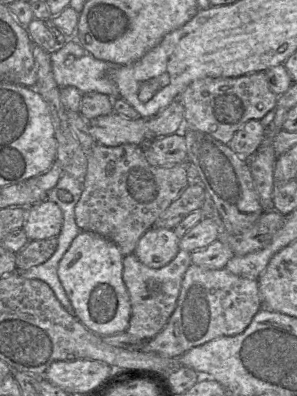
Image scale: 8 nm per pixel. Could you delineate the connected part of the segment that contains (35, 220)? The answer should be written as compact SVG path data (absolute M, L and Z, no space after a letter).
M45 200L28 207L22 226L29 241L57 237L61 231L63 214L59 206Z

